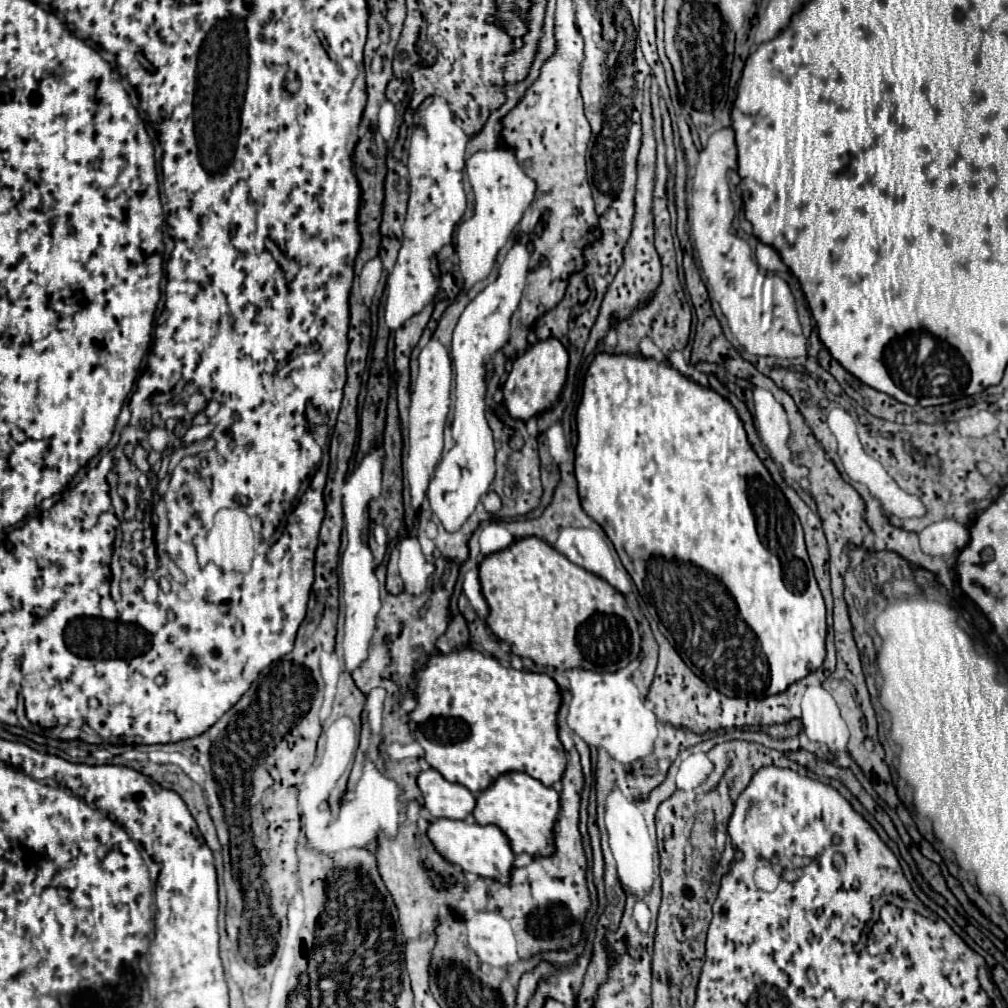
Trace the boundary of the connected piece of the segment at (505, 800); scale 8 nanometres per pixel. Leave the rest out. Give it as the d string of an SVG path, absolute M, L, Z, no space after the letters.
M506 772L492 786L480 792L476 798L474 818L478 824L494 824L498 826L506 838L514 854L530 854L530 856L548 856L554 852L552 848L552 826L558 816L558 792L554 788L544 786L542 782L530 778L524 772Z

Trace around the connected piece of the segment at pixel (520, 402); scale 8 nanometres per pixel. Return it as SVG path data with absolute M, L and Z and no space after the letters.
M556 338L540 340L540 342L532 344L524 354L514 358L508 378L502 384L504 404L510 412L510 416L518 418L518 420L528 420L528 418L548 410L562 392L562 386L566 380L566 370L568 370L568 352Z

